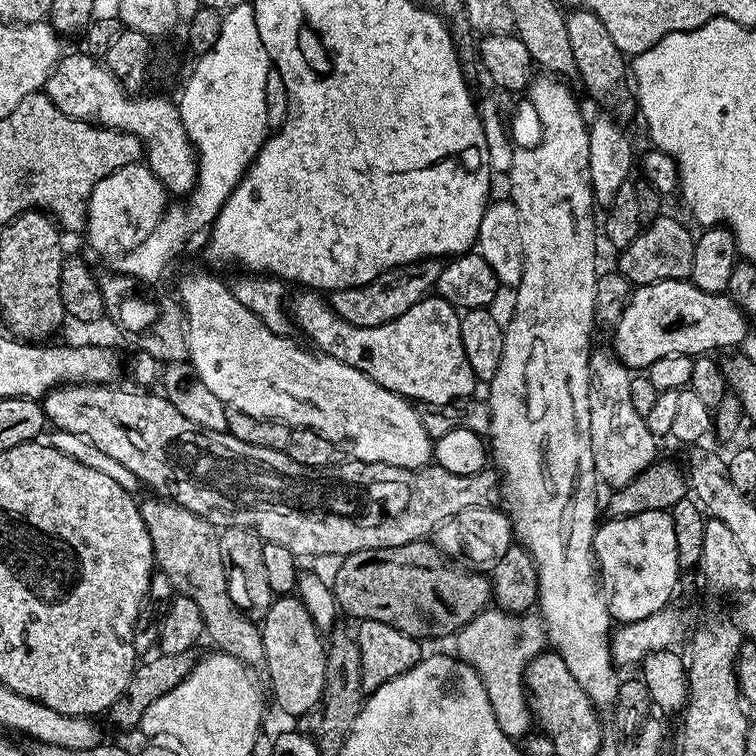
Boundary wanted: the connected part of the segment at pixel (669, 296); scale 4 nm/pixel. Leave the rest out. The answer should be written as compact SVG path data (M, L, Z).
M691 279L642 284L633 291L632 301L614 326L616 337L613 338L611 347L616 357L629 370L647 370L654 362L658 362L658 358L670 358L670 354L695 358L715 353L715 348L735 349L735 344L740 344L747 338L748 324L750 324L749 317L744 315L742 309L727 294L723 292L710 294L706 290L698 290L698 286L694 286Z

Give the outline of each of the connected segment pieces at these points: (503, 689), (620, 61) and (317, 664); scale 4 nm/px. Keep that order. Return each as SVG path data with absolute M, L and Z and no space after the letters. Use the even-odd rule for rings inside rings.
M489 606L456 633L454 643L455 655L465 660L476 671L478 678L482 678L482 686L486 686L486 694L500 729L513 738L529 735L531 728L528 727L533 727L534 717L528 694L524 691L524 672L528 664L545 651L546 629L543 619L536 614L504 612Z
M583 10L569 11L567 18L566 34L570 34L570 50L574 50L578 80L584 83L585 90L604 107L601 109L607 110L613 117L621 121L630 119L632 115L635 117L638 104L630 91L629 81L628 84L624 81L626 57L618 50L618 46L614 46L614 38L610 38L606 26L602 26L594 13Z
M289 594L273 599L262 621L262 639L270 674L270 691L288 716L304 716L324 696L326 644L300 597Z

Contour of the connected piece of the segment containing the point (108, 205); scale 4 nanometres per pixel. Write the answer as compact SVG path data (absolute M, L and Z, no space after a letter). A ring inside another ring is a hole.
M147 163L127 164L94 186L88 199L88 219L86 233L92 248L104 252L111 244L117 244L120 250L138 246L158 226L170 204L170 193L163 182L154 175Z

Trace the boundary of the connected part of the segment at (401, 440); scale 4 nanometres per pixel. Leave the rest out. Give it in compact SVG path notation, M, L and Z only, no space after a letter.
M192 272L189 276L182 277L180 280L178 303L184 309L184 330L188 337L188 360L190 361L190 365L192 364L193 370L196 371L195 379L202 386L206 386L215 397L220 398L221 402L227 405L227 407L234 410L243 410L245 414L254 414L254 418L280 420L284 424L292 425L293 428L309 428L310 430L314 430L318 434L322 434L322 438L330 438L330 442L334 442L344 451L345 457L354 460L382 462L386 466L422 468L433 459L433 437L429 436L421 413L419 411L416 413L412 409L415 407L409 401L405 400L403 396L399 396L382 386L378 386L378 382L374 382L369 376L362 374L362 370L354 370L354 366L346 366L346 362L338 362L338 358L330 358L323 354L317 354L307 347L304 349L302 345L295 344L292 338L288 336L274 334L274 330L267 328L257 316L250 314L250 310L246 310L246 306L242 306L242 302L238 302L238 298L234 298L234 294L228 291L223 279L220 281L218 277L207 276L204 272Z

